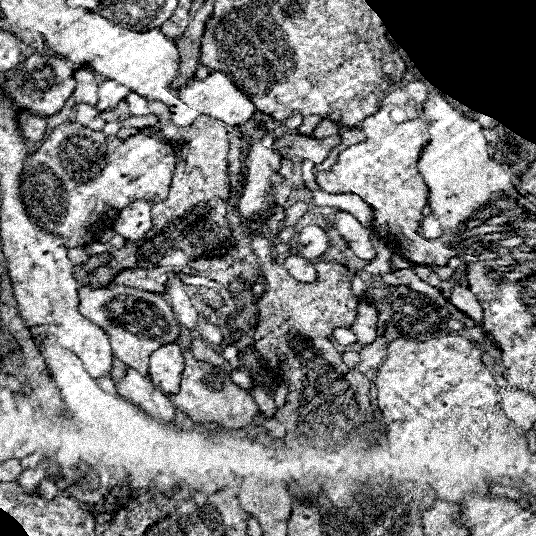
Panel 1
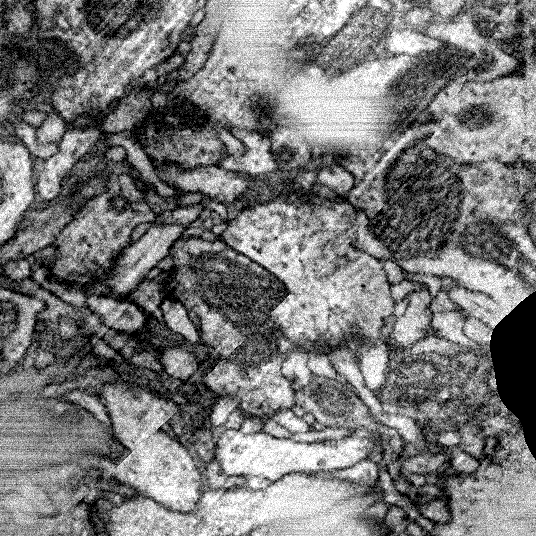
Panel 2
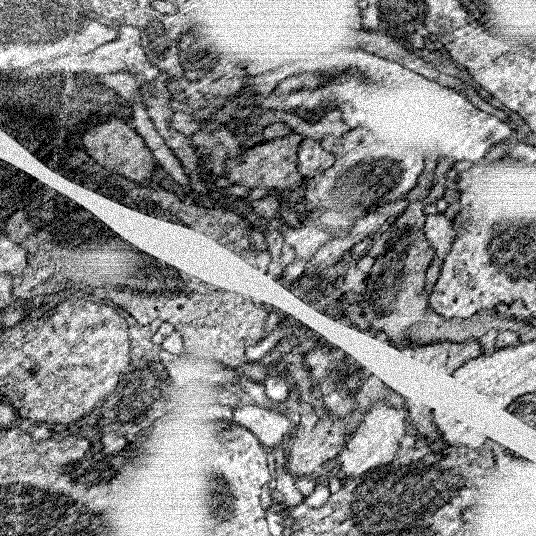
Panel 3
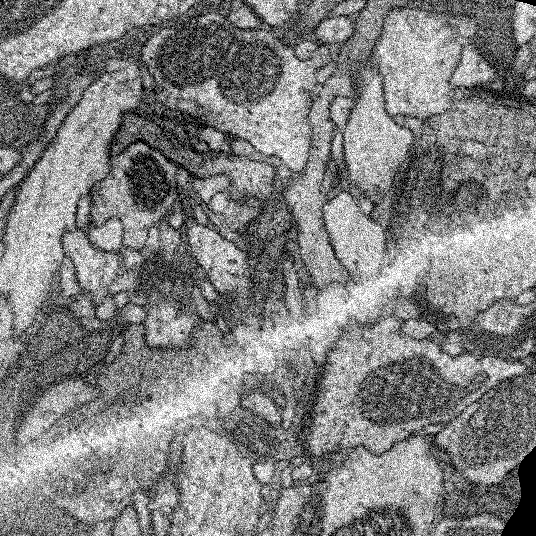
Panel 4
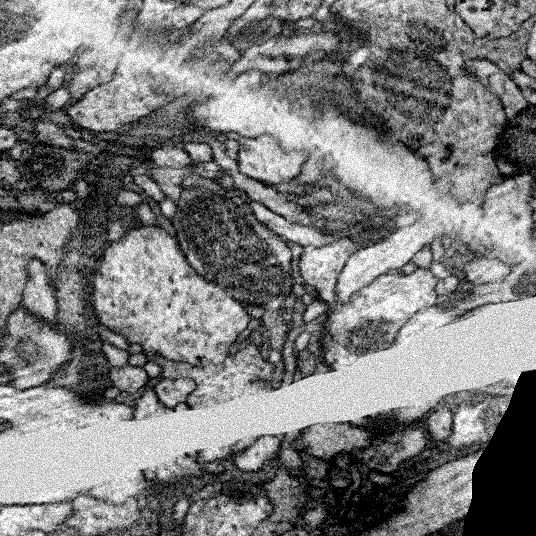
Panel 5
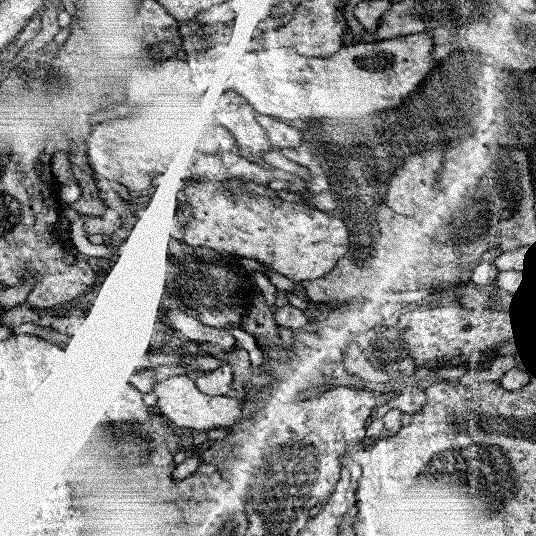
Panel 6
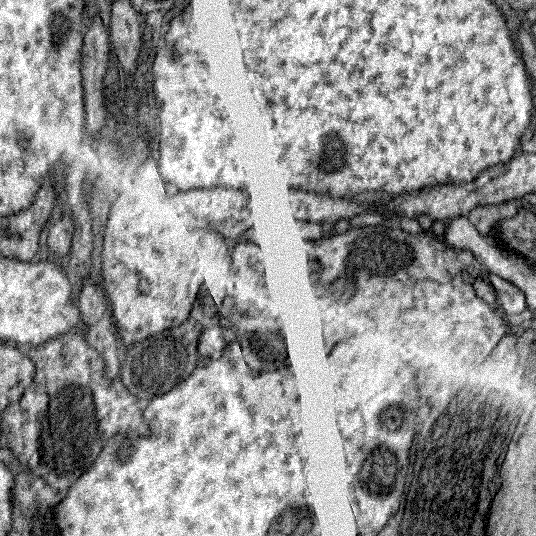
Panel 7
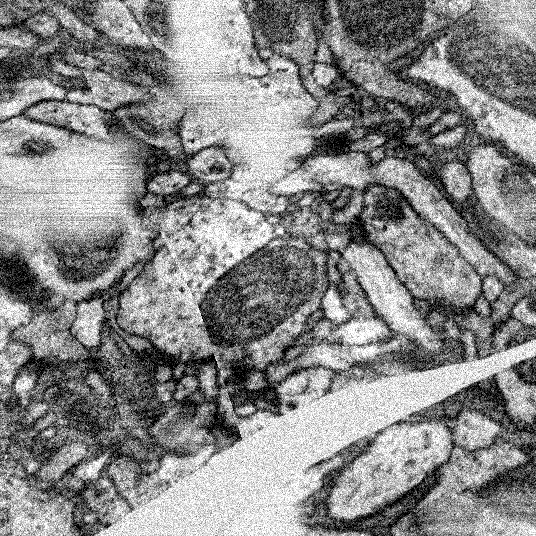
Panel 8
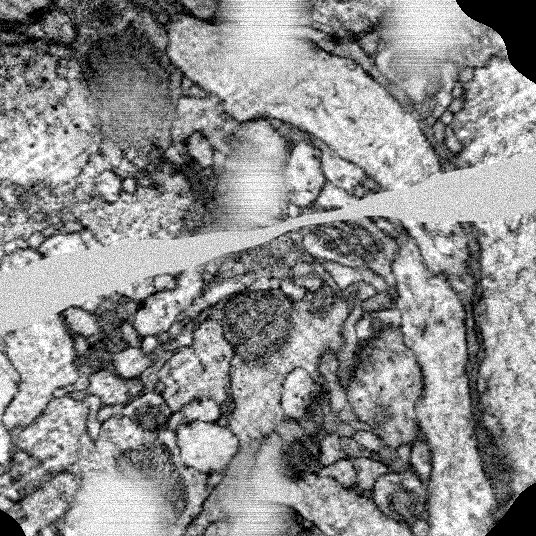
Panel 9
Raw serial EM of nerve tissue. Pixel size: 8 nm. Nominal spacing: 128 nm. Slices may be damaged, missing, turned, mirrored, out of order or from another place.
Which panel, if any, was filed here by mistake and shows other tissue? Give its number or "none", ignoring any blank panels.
7

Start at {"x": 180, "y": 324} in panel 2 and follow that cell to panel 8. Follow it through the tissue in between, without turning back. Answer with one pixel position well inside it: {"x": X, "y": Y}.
{"x": 335, "y": 311}

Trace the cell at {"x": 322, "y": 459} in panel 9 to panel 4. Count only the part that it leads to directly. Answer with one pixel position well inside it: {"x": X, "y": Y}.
{"x": 342, "y": 108}

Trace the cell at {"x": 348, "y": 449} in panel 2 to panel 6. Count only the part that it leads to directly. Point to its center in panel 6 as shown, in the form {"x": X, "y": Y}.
{"x": 176, "y": 396}

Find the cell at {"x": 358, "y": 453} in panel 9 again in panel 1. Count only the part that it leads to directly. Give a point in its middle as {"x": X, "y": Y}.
{"x": 122, "y": 111}

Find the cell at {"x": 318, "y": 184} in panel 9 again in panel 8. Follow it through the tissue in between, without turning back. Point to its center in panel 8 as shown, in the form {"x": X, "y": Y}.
{"x": 210, "y": 164}

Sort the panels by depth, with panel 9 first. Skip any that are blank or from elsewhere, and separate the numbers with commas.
9, 1, 3, 4, 6, 5, 8, 2

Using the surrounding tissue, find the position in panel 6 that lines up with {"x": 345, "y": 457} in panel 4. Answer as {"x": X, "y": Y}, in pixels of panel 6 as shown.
{"x": 362, "y": 446}

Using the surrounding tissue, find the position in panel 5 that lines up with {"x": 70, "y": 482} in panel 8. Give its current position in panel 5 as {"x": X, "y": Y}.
{"x": 35, "y": 101}

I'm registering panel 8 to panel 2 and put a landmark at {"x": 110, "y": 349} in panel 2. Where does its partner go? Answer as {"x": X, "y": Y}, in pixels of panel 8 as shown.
{"x": 404, "y": 363}

